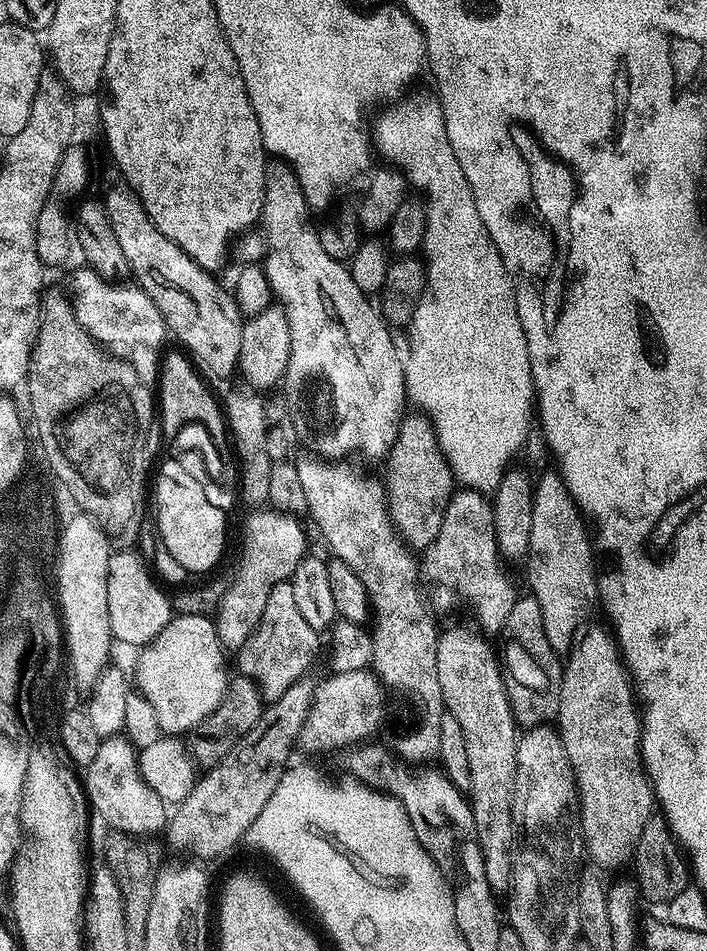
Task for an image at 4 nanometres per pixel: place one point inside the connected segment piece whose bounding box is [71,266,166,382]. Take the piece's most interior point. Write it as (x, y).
(122, 317)

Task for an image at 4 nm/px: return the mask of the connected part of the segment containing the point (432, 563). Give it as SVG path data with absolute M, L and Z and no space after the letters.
M474 488L453 491L442 518L442 530L438 530L438 538L434 538L432 545L423 549L419 565L423 583L430 592L432 587L442 603L448 604L455 596L461 596L476 610L480 626L487 633L503 633L507 629L518 591L504 569L506 564L494 532L492 502L485 493Z

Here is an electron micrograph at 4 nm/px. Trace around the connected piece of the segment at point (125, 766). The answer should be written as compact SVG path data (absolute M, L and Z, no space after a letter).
M119 736L103 737L98 746L98 754L94 760L83 769L84 792L92 803L91 811L99 813L106 823L112 828L128 832L132 836L145 838L155 837L155 832L163 833L170 812L162 798L140 773L140 757L128 737Z

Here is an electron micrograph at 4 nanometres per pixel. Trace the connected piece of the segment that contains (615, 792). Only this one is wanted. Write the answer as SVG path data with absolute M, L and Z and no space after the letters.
M607 627L587 628L579 633L563 661L555 723L576 775L576 789L580 792L580 825L587 855L594 863L601 864L596 865L601 869L616 868L633 859L638 838L642 838L642 830L646 830L646 822L657 807L656 793L652 791L652 781L644 771L641 759L642 712L637 707L638 696L632 674L624 664L615 635Z

